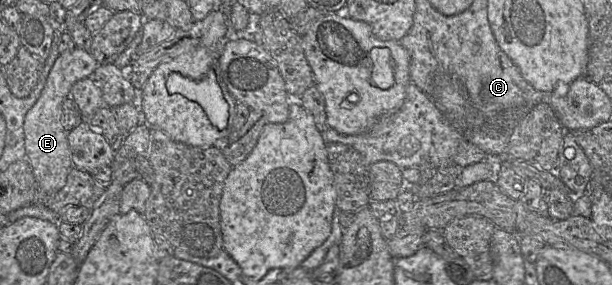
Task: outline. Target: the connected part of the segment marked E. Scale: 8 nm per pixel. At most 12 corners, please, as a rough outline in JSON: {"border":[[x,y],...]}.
{"border":[[77,47],[60,54],[25,116],[26,159],[47,194],[74,167],[61,123],[72,86],[98,66]]}

